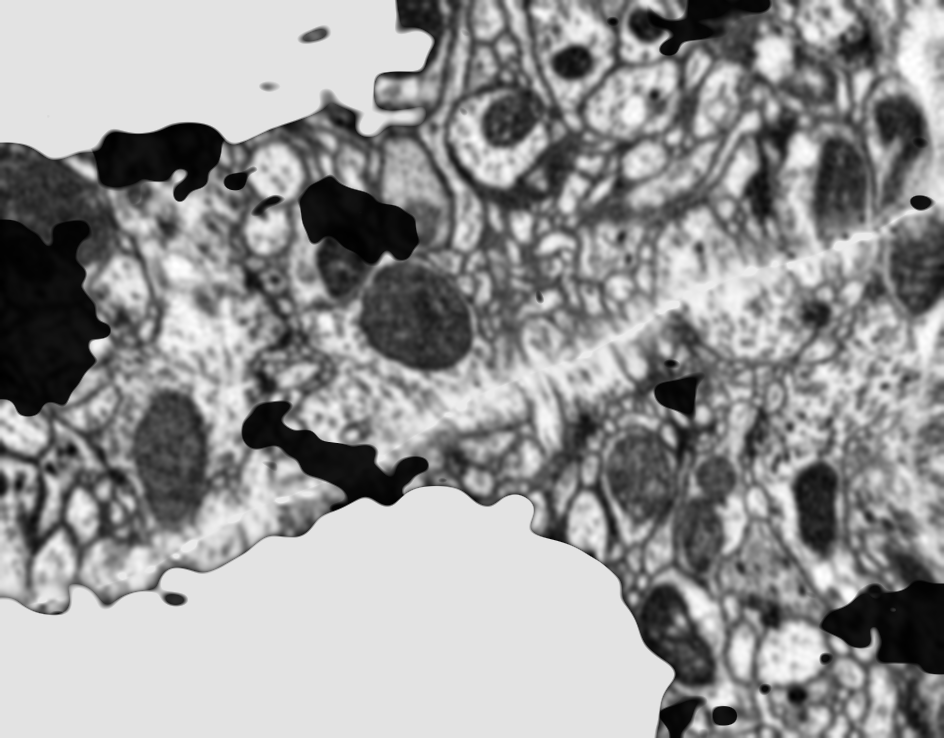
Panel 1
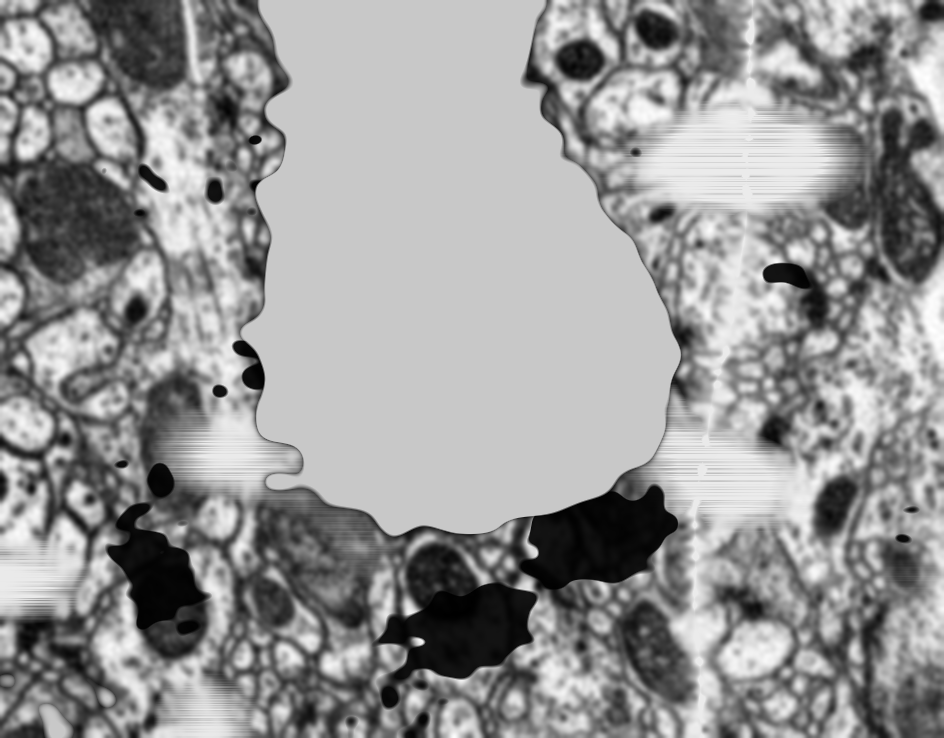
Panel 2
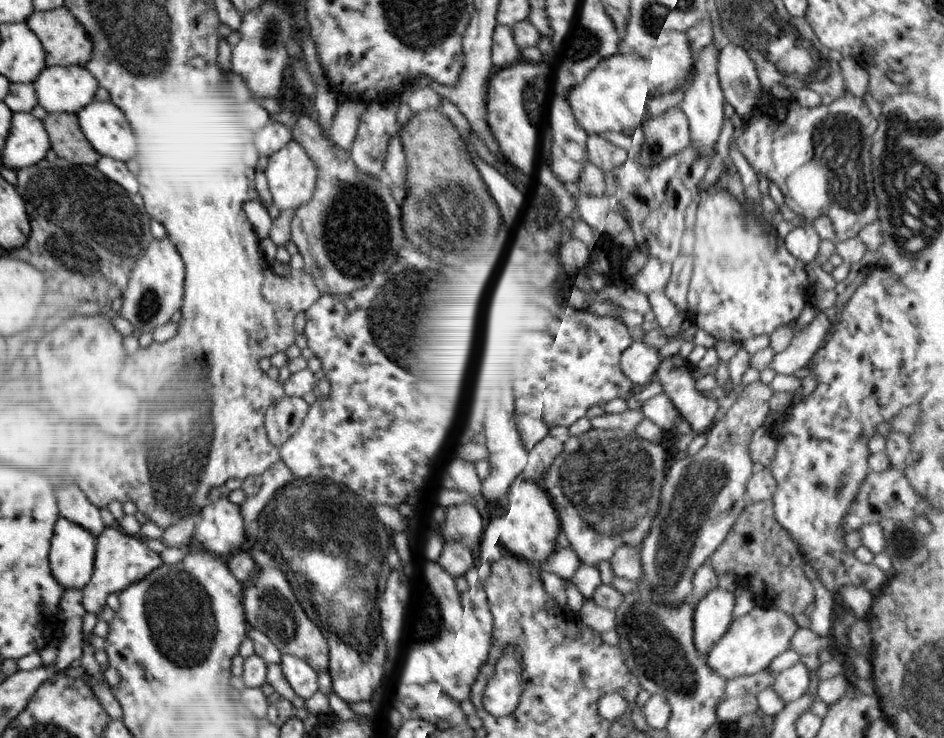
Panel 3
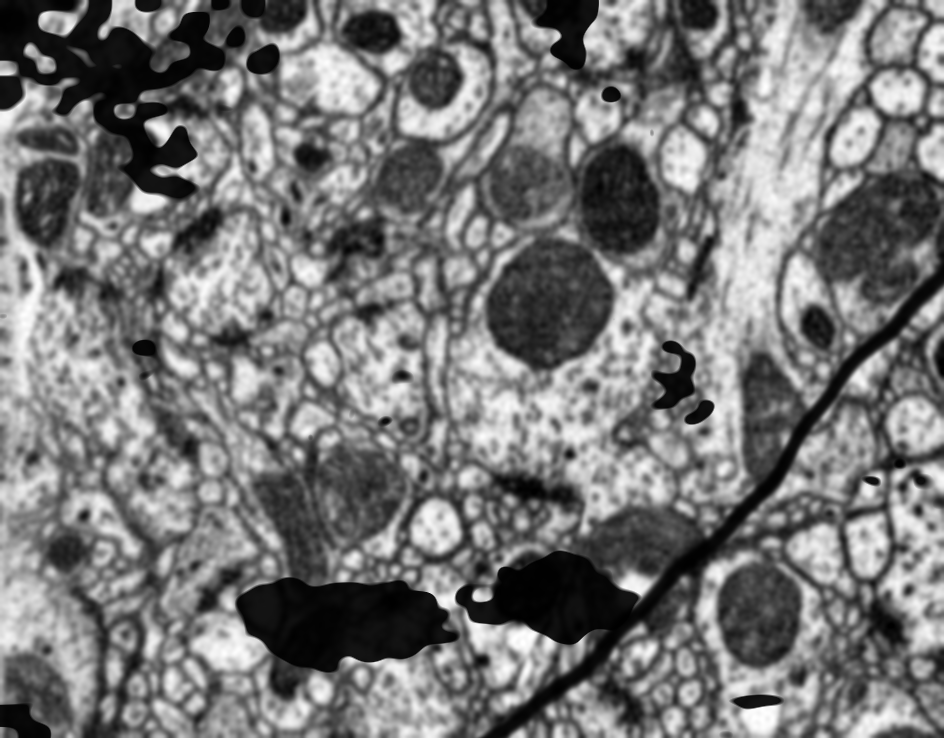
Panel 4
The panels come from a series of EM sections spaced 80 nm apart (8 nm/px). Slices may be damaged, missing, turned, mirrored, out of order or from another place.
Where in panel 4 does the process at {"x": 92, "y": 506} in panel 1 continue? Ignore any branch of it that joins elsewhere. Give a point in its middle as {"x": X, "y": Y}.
{"x": 869, "y": 493}

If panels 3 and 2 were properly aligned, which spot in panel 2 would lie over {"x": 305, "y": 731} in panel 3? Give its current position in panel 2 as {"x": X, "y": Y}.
{"x": 290, "y": 709}

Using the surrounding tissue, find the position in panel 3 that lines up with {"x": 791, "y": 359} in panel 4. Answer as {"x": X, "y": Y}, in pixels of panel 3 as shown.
{"x": 171, "y": 331}

